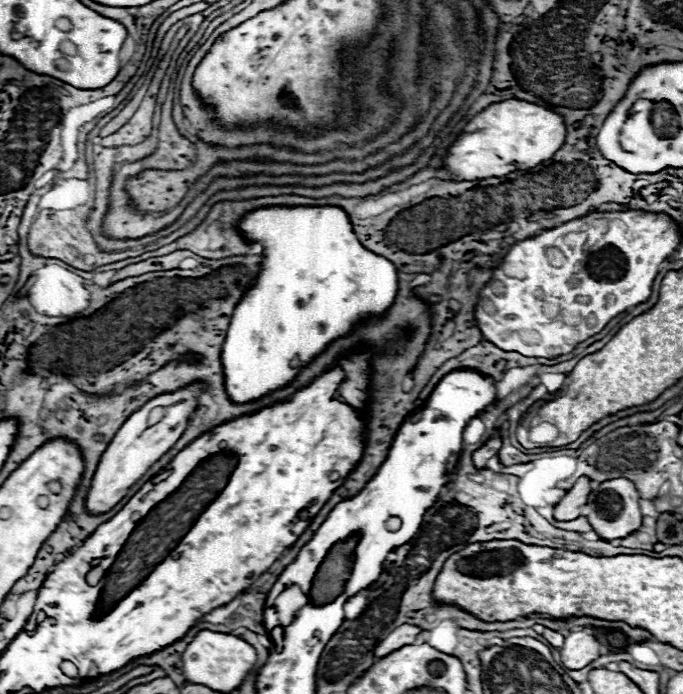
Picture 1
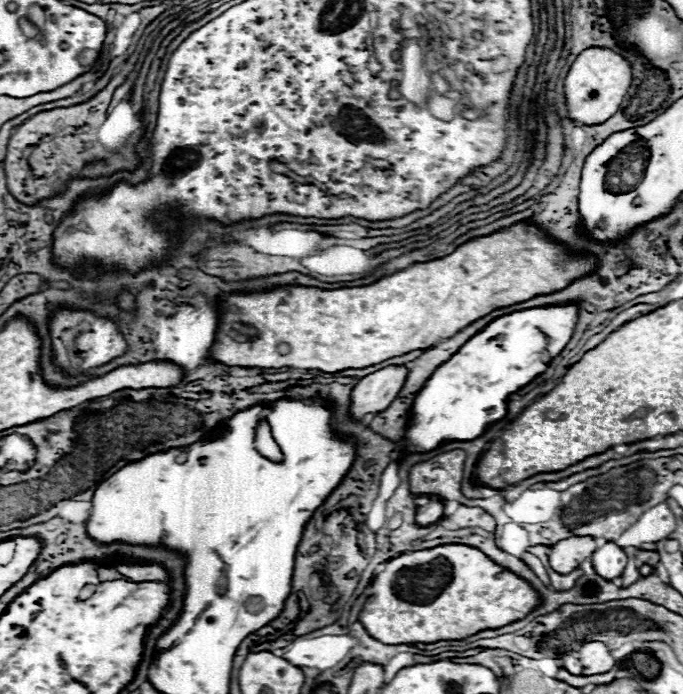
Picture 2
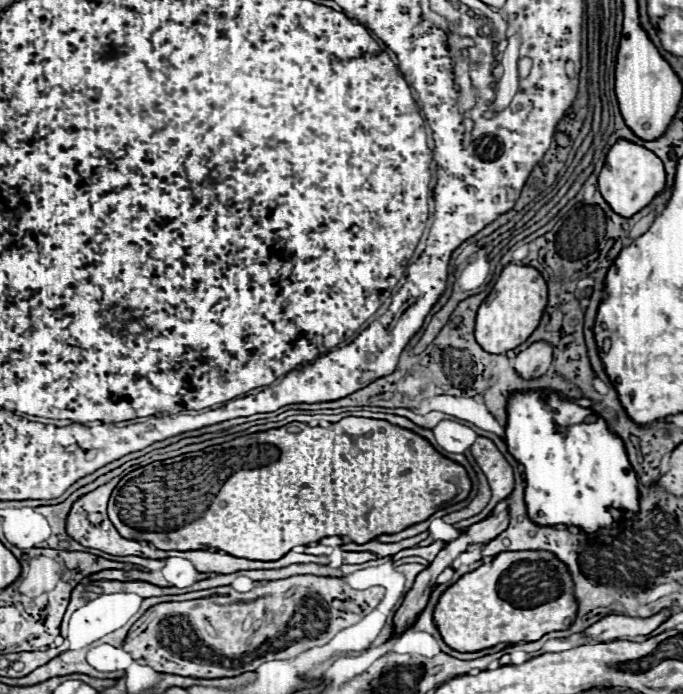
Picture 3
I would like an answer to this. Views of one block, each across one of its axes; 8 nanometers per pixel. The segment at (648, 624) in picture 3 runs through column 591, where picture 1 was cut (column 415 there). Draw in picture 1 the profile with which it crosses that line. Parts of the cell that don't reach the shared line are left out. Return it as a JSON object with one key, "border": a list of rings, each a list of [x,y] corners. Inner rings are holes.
{"border":[[[402,624],[398,626],[394,632],[390,632],[390,636],[386,636],[386,640],[382,640],[378,644],[378,648],[374,650],[374,656],[376,658],[384,658],[388,656],[390,652],[406,646],[406,644],[414,644],[416,636],[420,634],[420,628],[418,626],[410,626],[410,624]]]}

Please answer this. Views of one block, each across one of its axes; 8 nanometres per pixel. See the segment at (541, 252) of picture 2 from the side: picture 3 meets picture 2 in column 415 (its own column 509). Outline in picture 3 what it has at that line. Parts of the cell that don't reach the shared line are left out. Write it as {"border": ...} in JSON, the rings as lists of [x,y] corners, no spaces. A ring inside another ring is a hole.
{"border":[[[508,264],[496,280],[490,296],[480,304],[476,316],[476,340],[490,354],[506,354],[528,340],[538,326],[548,304],[546,282],[542,274],[532,266]]]}

